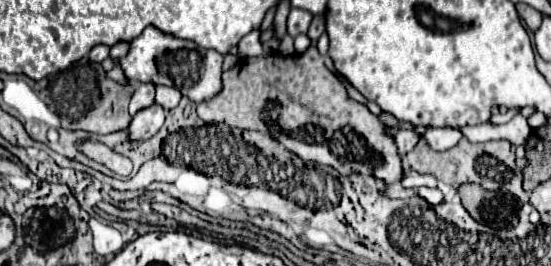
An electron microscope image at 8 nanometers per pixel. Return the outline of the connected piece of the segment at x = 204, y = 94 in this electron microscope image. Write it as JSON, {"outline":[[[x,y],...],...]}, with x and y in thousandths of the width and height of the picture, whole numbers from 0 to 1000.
{"outline":[[[267,98],[234,180],[234,203],[220,226],[220,256],[238,308],[278,308],[299,323],[321,323],[332,361],[361,391],[394,361],[405,331],[401,316],[401,241],[405,211],[390,188],[358,173],[354,158],[314,143],[310,128],[292,128],[281,98]]]}

